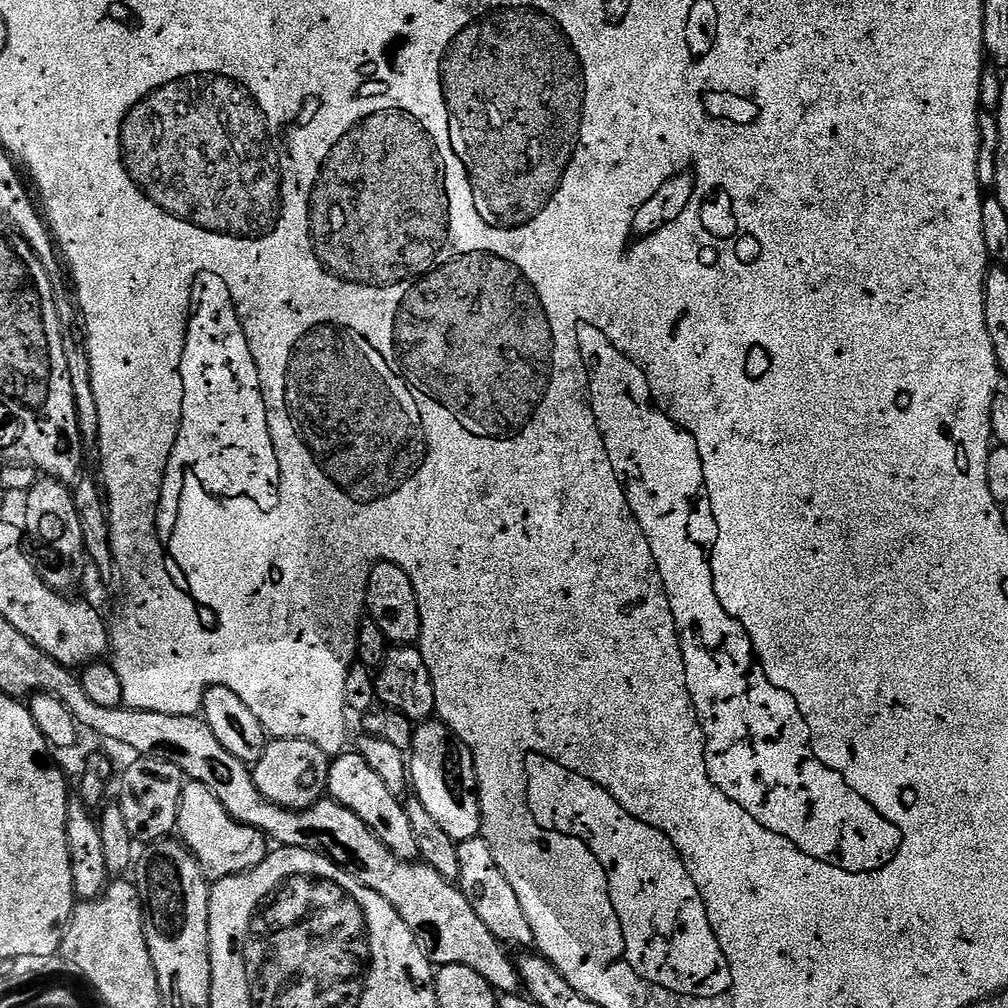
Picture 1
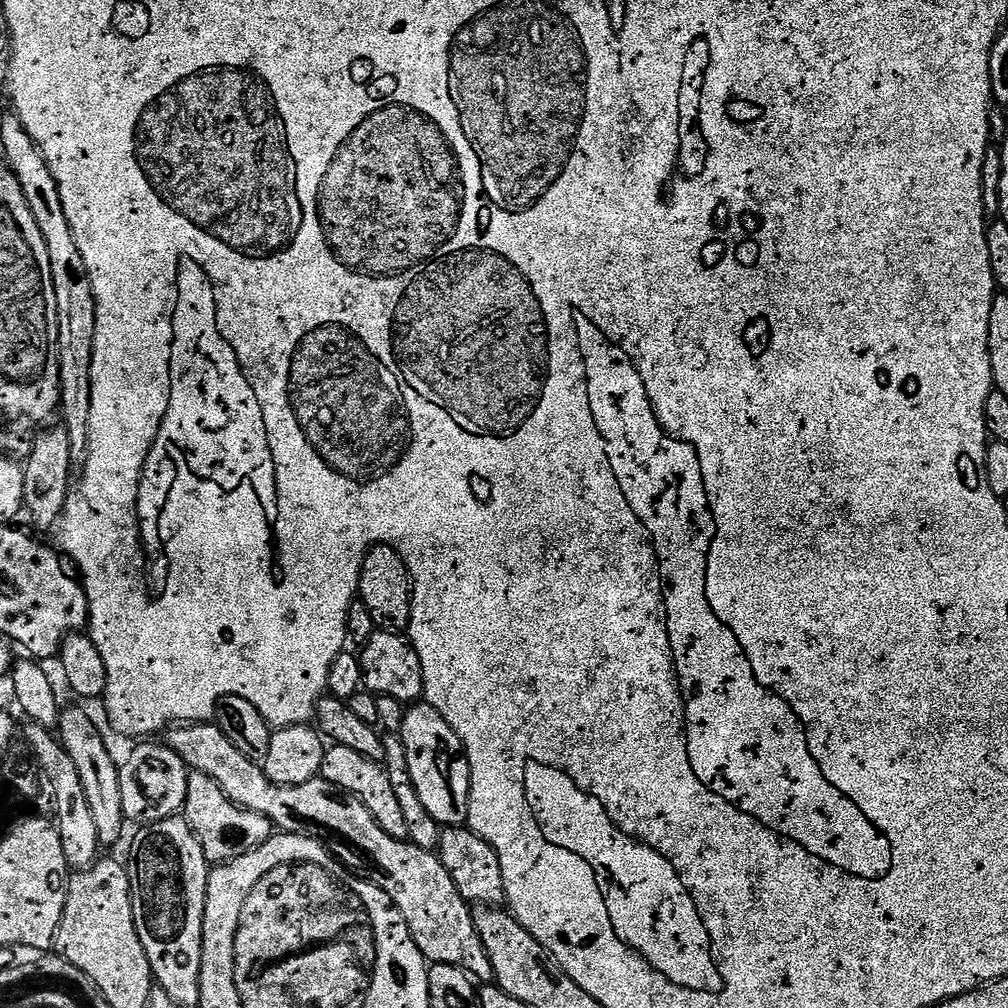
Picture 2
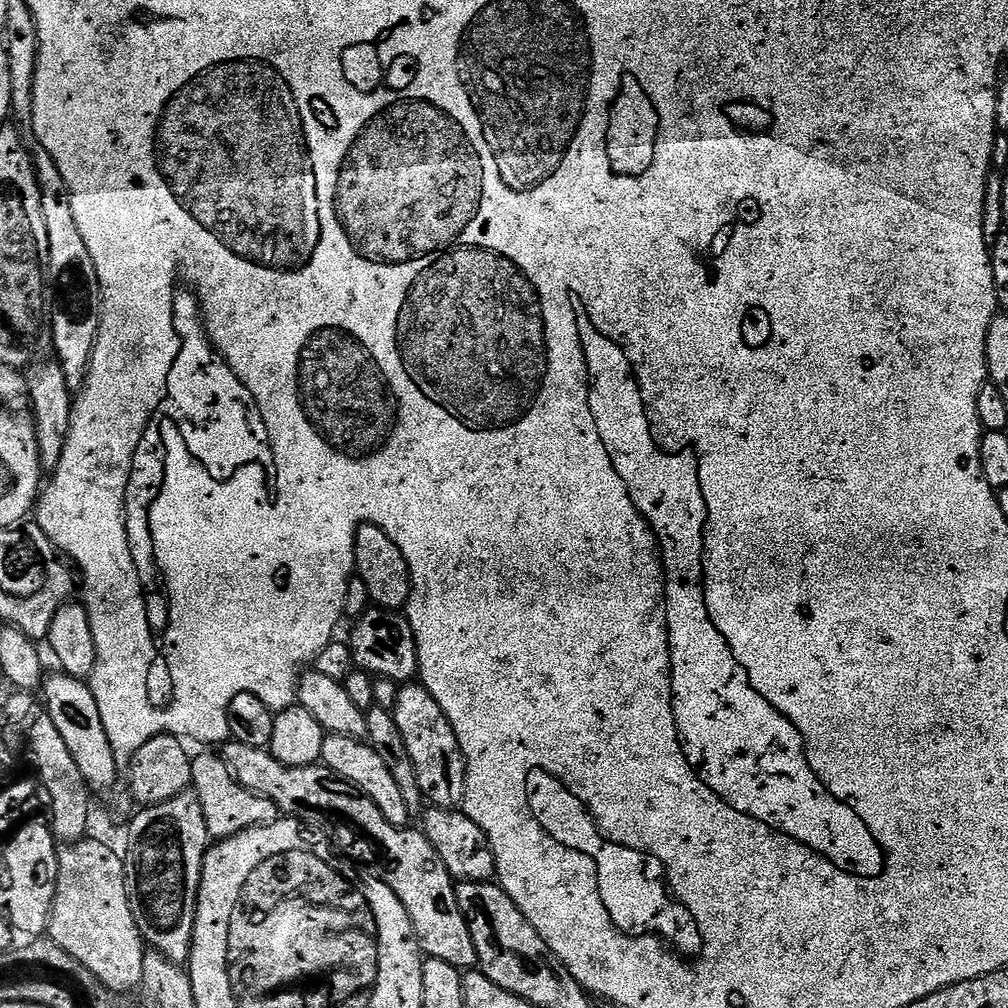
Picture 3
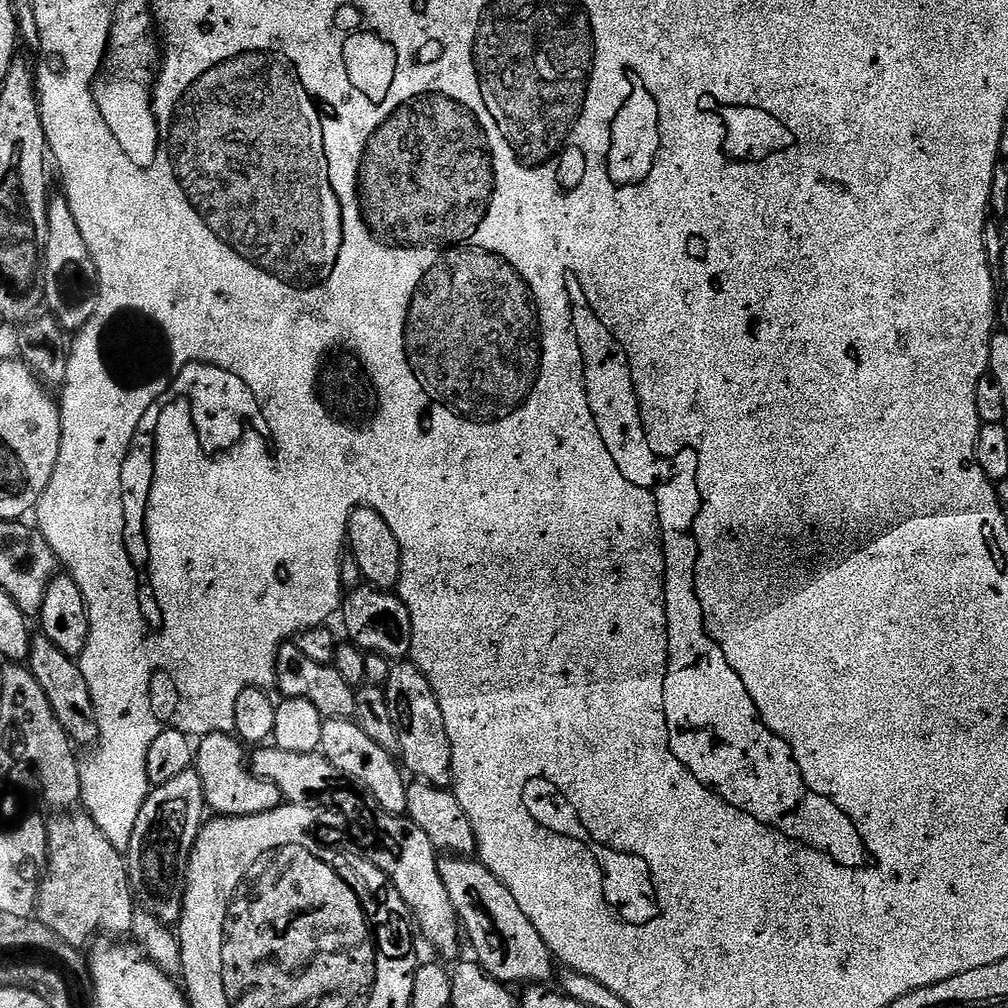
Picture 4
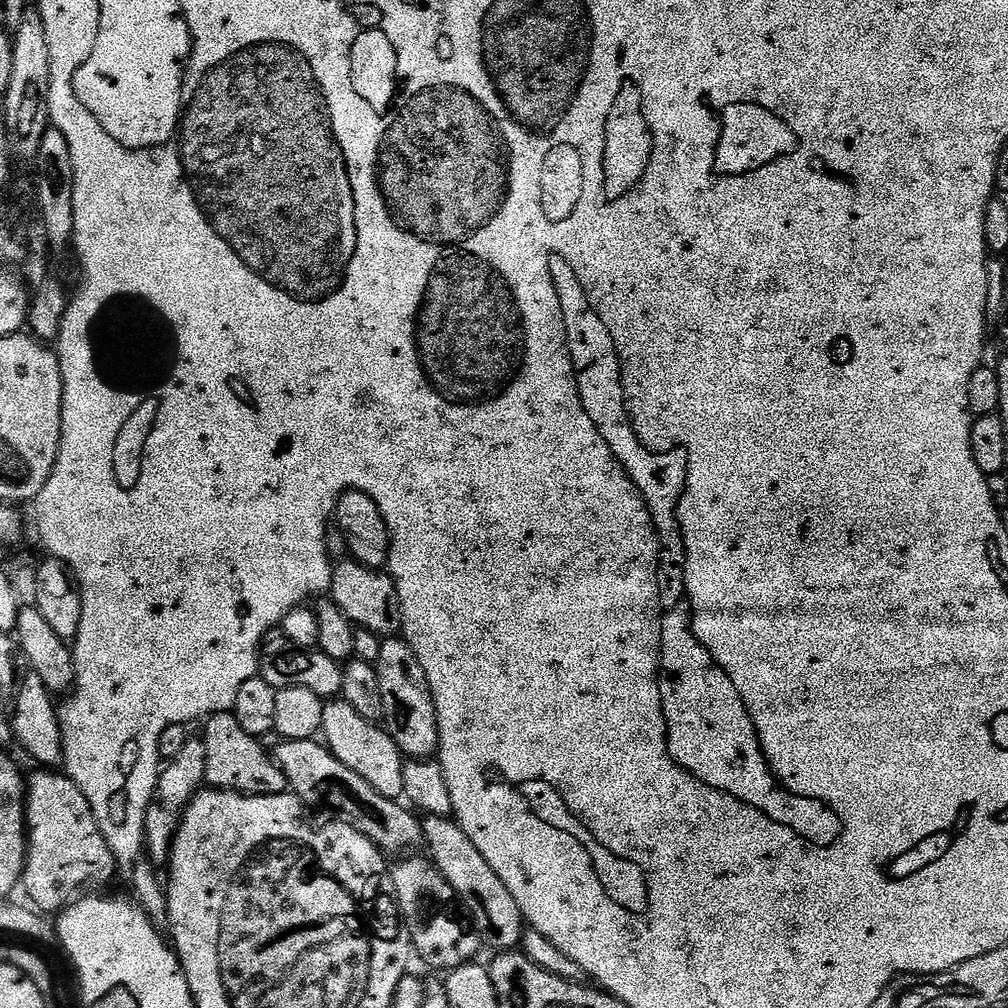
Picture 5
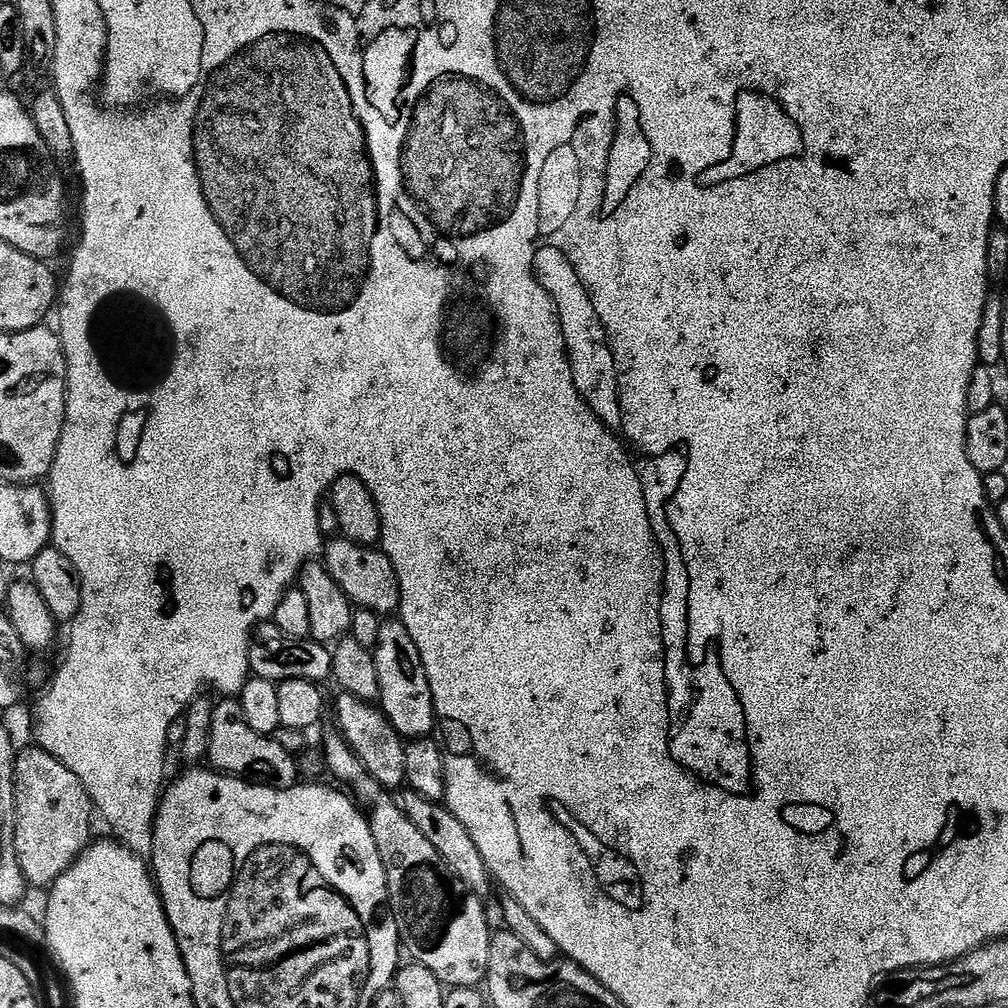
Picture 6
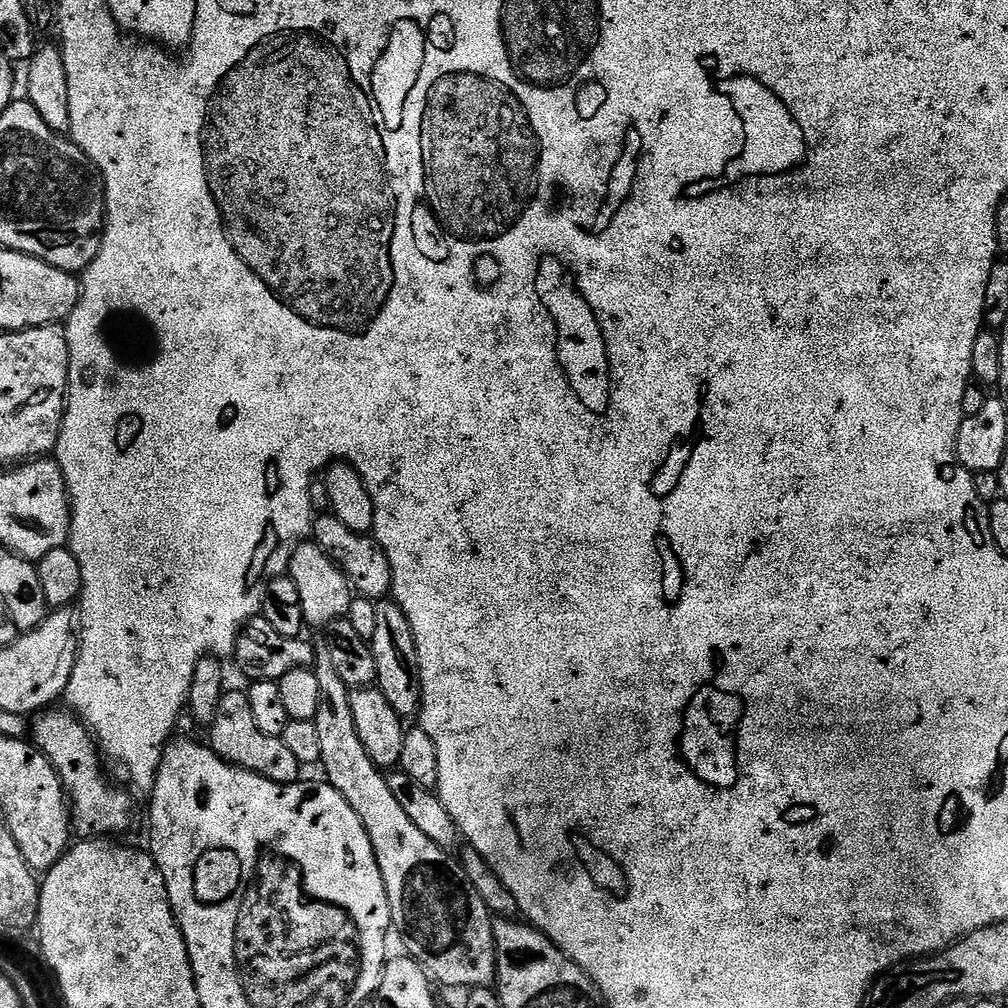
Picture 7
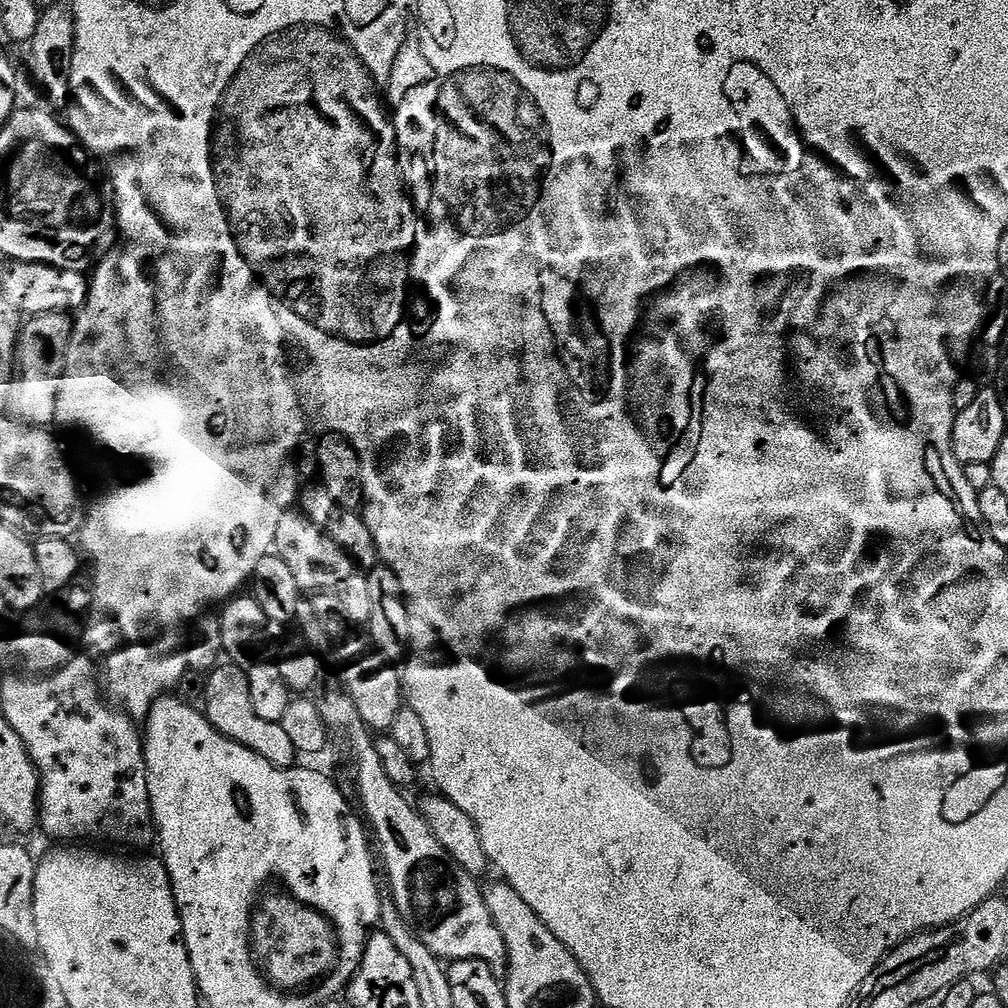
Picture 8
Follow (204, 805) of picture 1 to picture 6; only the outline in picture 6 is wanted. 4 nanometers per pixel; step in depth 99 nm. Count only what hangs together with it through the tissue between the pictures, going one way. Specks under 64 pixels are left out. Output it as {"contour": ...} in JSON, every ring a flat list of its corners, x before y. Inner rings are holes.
{"contour":[[224,698,221,701,212,710,207,763,226,776,239,776,257,784,266,784,269,788,286,790,297,784,302,776,297,757,292,757,279,744,279,739,258,734,258,730,250,730,250,726,246,726,239,699]]}

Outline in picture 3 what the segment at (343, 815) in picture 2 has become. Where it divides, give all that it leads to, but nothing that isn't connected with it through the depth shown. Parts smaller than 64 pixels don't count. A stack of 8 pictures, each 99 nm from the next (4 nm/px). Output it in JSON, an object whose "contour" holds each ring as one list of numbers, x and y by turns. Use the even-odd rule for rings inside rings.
{"contour":[[237,740,223,745,222,755,226,766,242,787,270,798,270,802,274,802,285,817,300,818,303,812,325,812,334,827,345,828,350,835,356,836,346,837,339,851,349,861,359,862,371,875,377,876,383,884,390,886,390,890,394,890,398,902,406,906,412,931,425,957,450,962,450,966,461,970,477,967,474,942,470,938,466,918,458,906,456,884,423,831,416,829,415,832,412,826,395,828,386,822,382,810,378,810,378,806,374,806,374,802,370,802,362,790,334,774,323,763,286,766,278,762,268,748,246,746]]}

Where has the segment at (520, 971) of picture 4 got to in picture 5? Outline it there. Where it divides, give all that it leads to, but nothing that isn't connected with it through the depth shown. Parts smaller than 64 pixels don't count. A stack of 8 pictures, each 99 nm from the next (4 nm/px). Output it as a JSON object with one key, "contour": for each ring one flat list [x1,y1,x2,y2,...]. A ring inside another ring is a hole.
{"contour":[[424,816,423,847,428,848,427,859,435,864,442,878,446,878,448,887,454,890,457,901,462,905,467,917,480,933,481,941,497,953,511,952,521,947,526,931,526,921,514,902,514,894,506,890,506,882,490,870,490,862,482,858,478,846,466,838,464,831,455,819,445,816]]}

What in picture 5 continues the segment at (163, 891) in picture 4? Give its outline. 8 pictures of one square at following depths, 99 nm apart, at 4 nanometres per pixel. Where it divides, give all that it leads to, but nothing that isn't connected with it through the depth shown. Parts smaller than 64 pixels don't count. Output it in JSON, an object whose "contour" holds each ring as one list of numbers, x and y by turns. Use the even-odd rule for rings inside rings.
{"contour":[[189,738,180,755,163,765,152,801,146,810,146,822,144,823,144,842,148,859,153,865,164,866,171,860,172,840,180,828,184,812,188,809,188,803,193,800,197,792,205,787,205,774,206,746,203,739,200,738,196,740]]}

